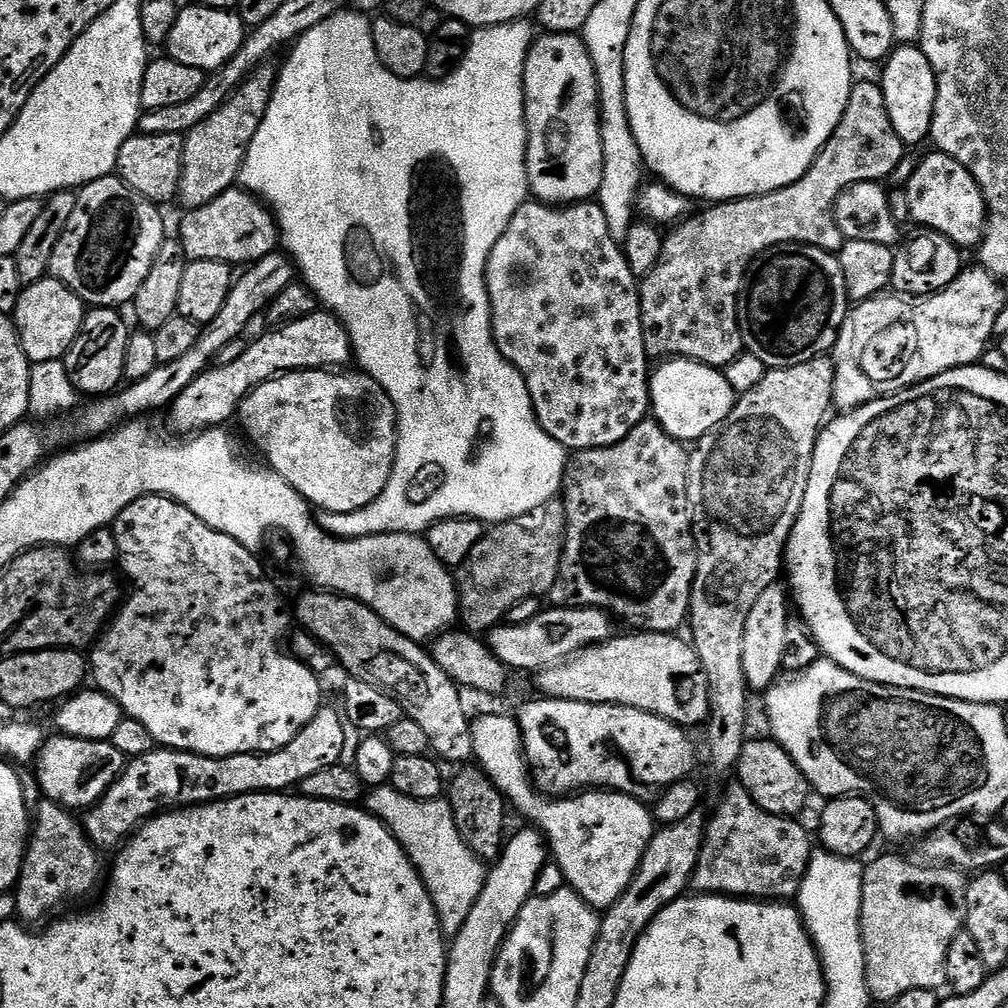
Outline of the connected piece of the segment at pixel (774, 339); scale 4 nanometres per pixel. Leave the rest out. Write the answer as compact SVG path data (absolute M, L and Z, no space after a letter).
M780 244L763 252L744 276L744 286L736 306L747 355L758 358L765 369L789 368L831 353L836 346L840 327L850 311L846 278L839 259L813 244Z

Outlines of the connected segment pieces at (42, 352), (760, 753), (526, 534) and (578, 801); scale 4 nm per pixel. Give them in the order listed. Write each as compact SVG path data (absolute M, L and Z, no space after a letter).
M45 278L27 285L18 298L14 323L20 336L20 345L29 361L37 364L63 360L82 330L85 315L84 301L78 298L78 294L71 292L61 280Z
M771 738L765 740L745 739L742 754L734 769L735 779L754 798L762 810L775 816L799 817L800 811L808 804L810 785L800 767L790 758L790 754L781 744Z
M554 499L548 504L538 506L534 510L530 510L530 514L522 514L513 520L506 520L502 524L491 525L485 531L484 537L478 542L478 546L474 546L474 550L470 550L470 554L466 558L466 562L455 569L456 590L460 593L460 614L459 619L464 620L463 627L473 634L487 634L491 628L495 628L507 617L508 612L515 604L522 602L526 598L544 598L549 595L551 588L555 584L556 576L560 572L560 561L564 554L564 506L559 499Z
M492 712L489 716L475 717L472 720L472 737L475 763L484 769L485 774L494 782L494 786L504 795L505 801L512 804L525 816L529 825L543 832L550 849L551 859L558 865L567 887L572 888L592 908L607 910L611 904L630 886L638 866L642 862L642 854L652 840L654 816L649 805L623 792L611 790L584 790L579 794L569 794L563 798L545 798L538 791L524 758L520 725L508 716L499 716Z

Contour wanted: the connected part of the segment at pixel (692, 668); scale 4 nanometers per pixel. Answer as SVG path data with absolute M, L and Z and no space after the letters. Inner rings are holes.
M643 630L635 634L637 636L620 636L617 640L609 638L586 647L581 652L575 652L567 660L540 669L534 676L536 688L540 691L537 693L550 700L630 706L634 710L642 710L666 718L685 730L692 730L695 724L703 725L708 719L708 683L696 649L685 637L683 640L683 635L680 634Z

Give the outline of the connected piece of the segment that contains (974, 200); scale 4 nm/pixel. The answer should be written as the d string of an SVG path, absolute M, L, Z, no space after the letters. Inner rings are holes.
M932 150L928 157L920 160L918 170L914 170L914 178L910 178L910 182L906 185L906 191L910 198L912 220L920 223L921 229L937 232L950 238L950 242L954 242L961 250L975 249L983 240L984 231L988 225L988 207L982 198L982 190L978 186L978 182L974 182L970 170L966 170L966 166L962 166L962 162L950 158L944 152Z

